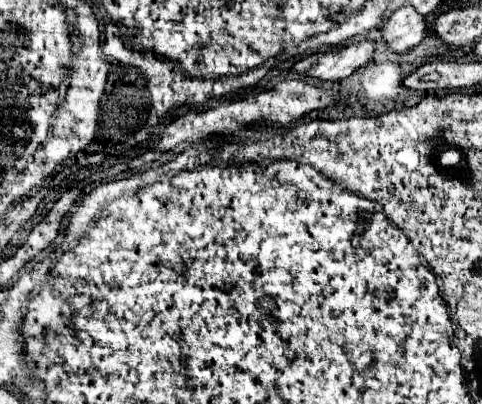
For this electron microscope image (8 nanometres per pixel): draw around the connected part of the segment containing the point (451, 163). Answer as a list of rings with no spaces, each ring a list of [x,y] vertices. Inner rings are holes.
[[[454,147],[442,149],[442,151],[438,153],[438,163],[440,163],[442,167],[456,167],[460,161],[462,161],[462,155],[460,155],[460,151],[454,149]]]

